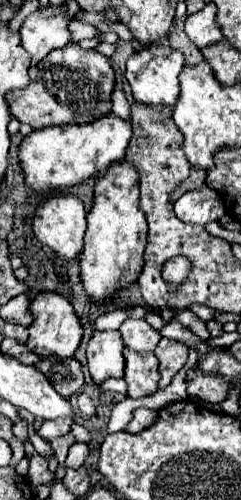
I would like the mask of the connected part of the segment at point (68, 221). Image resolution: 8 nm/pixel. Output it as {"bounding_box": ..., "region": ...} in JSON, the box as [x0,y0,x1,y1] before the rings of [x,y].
{"bounding_box":[32,194,86,260],"region":[[[54,194],[42,200],[42,204],[34,212],[32,230],[36,238],[48,244],[58,256],[66,260],[74,260],[82,252],[82,238],[86,232],[86,210],[78,196],[74,194]]]}

